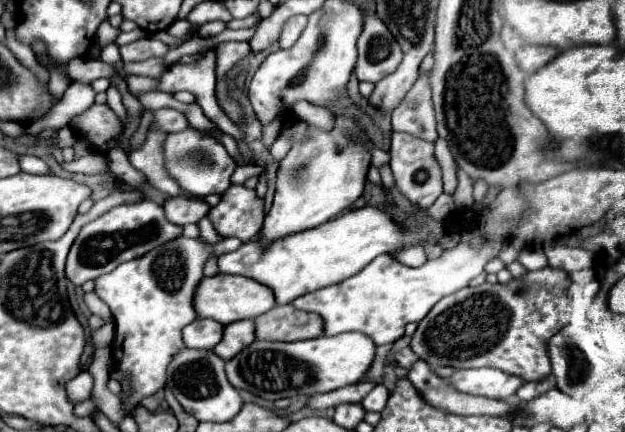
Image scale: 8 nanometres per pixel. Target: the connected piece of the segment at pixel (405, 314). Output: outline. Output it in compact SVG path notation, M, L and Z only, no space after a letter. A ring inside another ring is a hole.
M471 228L461 234L461 242L445 250L439 258L429 260L419 268L409 268L397 262L389 254L377 256L355 276L309 292L293 300L297 310L315 312L323 318L325 336L335 336L343 332L361 332L367 334L375 344L389 344L399 340L405 334L405 326L409 322L421 322L421 318L445 296L469 286L469 282L479 276L487 262L499 256L501 244L485 240L481 244L471 244L471 238L479 238L479 230Z

